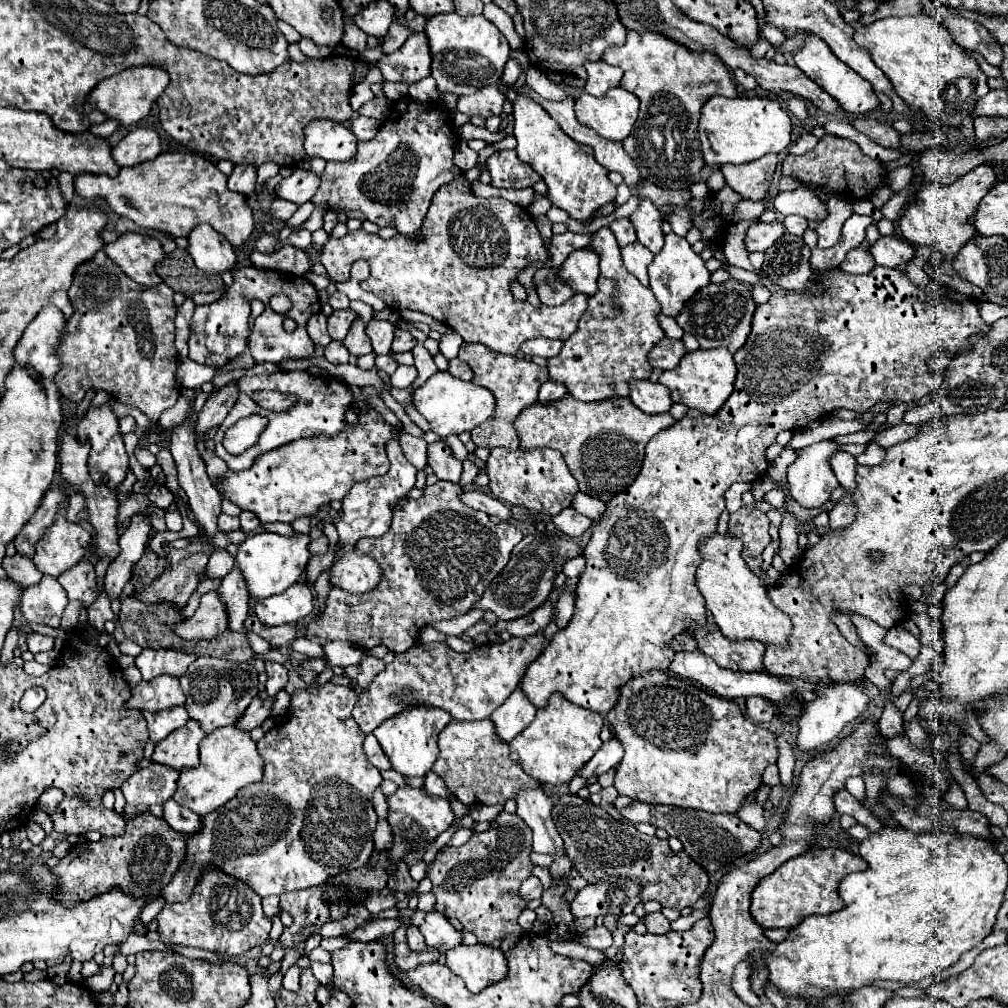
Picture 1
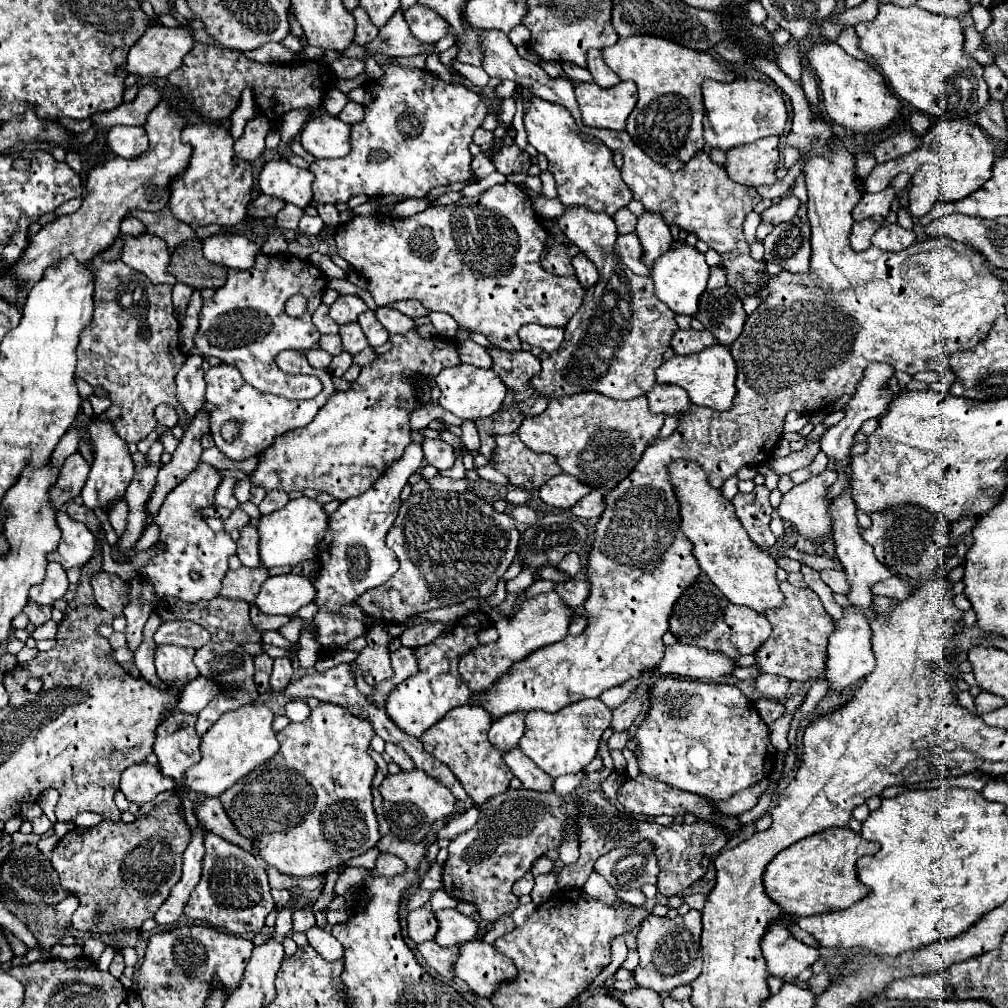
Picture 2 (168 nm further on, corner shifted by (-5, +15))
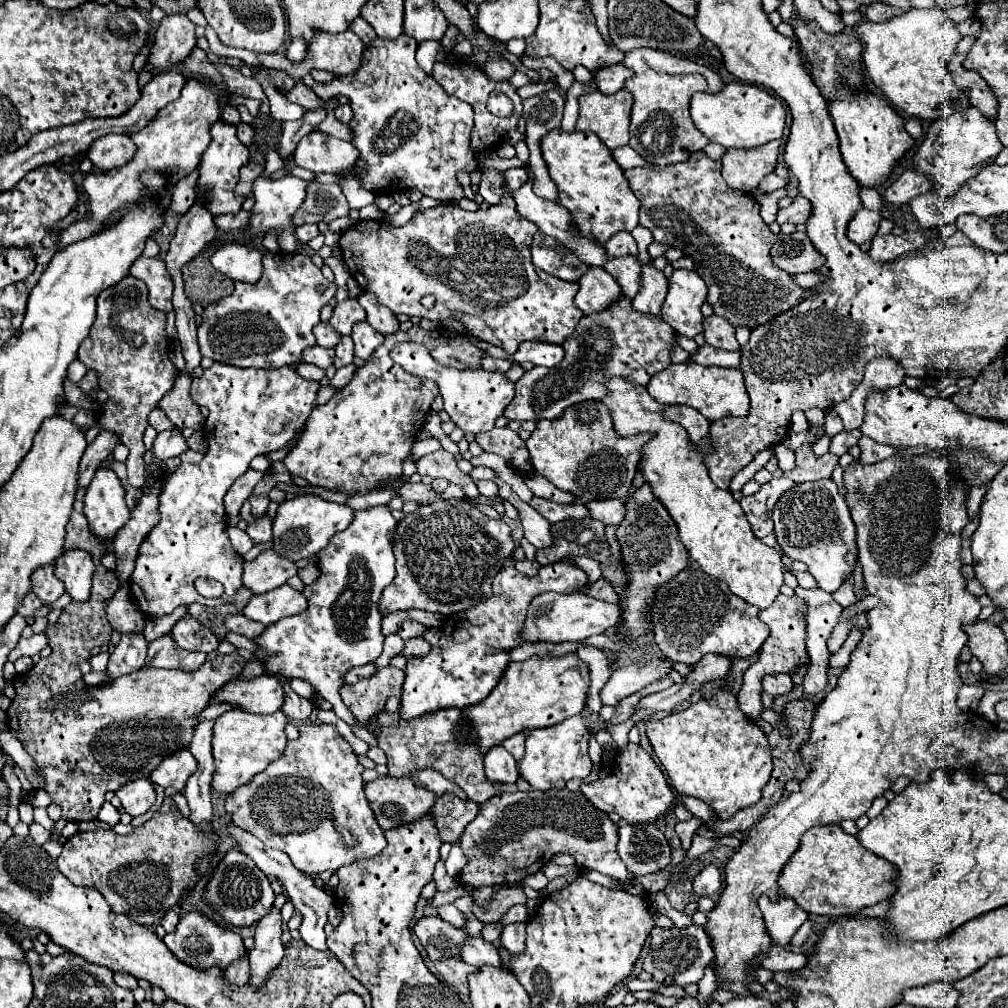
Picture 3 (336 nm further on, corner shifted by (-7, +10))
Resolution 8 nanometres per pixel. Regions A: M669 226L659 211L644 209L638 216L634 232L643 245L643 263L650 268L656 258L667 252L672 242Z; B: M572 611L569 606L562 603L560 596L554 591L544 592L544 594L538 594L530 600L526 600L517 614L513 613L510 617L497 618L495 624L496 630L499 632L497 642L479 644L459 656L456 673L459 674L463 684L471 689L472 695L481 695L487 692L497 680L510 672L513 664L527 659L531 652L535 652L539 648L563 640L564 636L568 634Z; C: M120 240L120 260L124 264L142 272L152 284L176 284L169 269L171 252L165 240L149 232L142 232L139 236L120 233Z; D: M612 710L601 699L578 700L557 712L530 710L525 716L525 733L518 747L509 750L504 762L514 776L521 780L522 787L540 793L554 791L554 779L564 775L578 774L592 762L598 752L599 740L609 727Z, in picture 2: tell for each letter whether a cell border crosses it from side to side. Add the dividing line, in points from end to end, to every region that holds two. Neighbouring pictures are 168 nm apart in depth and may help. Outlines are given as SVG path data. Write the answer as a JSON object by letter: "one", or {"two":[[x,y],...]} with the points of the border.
{"A":"one","B":"one","C":"one","D":{"two":[[518,747],[535,763],[553,779]]}}

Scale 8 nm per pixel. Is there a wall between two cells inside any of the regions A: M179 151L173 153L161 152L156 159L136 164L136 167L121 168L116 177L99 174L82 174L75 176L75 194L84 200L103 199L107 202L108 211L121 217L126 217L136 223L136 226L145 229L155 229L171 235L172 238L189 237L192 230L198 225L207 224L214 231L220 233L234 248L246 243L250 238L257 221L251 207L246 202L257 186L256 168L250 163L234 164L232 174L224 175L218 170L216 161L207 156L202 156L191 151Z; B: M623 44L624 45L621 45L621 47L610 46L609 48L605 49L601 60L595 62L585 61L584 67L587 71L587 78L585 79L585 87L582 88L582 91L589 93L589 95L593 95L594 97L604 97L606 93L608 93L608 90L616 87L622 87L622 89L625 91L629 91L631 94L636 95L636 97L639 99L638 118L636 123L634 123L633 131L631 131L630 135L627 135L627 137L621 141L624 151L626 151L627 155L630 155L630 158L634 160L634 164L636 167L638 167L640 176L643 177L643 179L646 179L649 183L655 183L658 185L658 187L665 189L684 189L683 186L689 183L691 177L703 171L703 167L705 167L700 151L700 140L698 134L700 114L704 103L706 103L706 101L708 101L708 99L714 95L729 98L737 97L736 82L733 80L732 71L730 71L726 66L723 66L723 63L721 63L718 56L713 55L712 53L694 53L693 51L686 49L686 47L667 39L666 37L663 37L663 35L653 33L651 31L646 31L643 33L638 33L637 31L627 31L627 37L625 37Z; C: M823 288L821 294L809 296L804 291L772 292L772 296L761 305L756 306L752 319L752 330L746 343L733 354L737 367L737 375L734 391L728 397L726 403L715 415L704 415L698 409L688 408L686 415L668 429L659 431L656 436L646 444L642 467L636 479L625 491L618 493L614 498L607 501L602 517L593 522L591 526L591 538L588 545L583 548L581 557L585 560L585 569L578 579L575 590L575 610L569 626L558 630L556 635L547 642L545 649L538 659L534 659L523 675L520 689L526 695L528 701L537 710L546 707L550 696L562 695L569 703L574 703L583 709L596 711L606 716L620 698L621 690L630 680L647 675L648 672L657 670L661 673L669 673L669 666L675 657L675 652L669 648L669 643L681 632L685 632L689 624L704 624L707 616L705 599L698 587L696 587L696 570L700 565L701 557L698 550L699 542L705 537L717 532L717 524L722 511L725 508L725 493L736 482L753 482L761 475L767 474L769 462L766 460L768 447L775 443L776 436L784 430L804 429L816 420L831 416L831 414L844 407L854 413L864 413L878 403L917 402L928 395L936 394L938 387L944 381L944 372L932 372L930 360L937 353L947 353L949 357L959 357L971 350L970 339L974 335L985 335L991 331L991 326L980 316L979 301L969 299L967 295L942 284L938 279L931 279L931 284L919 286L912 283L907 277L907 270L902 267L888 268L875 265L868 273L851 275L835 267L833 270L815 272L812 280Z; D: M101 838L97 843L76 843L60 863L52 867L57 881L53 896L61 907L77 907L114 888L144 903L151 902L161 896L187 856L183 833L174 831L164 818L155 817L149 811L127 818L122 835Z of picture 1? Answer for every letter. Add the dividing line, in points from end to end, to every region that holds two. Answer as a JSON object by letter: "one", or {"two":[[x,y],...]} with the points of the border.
{"A":{"two":[[227,176],[226,184],[232,190],[247,196]]},"B":{"two":[[600,60],[617,66],[621,70],[622,76],[619,86]]},"C":"one","D":"one"}

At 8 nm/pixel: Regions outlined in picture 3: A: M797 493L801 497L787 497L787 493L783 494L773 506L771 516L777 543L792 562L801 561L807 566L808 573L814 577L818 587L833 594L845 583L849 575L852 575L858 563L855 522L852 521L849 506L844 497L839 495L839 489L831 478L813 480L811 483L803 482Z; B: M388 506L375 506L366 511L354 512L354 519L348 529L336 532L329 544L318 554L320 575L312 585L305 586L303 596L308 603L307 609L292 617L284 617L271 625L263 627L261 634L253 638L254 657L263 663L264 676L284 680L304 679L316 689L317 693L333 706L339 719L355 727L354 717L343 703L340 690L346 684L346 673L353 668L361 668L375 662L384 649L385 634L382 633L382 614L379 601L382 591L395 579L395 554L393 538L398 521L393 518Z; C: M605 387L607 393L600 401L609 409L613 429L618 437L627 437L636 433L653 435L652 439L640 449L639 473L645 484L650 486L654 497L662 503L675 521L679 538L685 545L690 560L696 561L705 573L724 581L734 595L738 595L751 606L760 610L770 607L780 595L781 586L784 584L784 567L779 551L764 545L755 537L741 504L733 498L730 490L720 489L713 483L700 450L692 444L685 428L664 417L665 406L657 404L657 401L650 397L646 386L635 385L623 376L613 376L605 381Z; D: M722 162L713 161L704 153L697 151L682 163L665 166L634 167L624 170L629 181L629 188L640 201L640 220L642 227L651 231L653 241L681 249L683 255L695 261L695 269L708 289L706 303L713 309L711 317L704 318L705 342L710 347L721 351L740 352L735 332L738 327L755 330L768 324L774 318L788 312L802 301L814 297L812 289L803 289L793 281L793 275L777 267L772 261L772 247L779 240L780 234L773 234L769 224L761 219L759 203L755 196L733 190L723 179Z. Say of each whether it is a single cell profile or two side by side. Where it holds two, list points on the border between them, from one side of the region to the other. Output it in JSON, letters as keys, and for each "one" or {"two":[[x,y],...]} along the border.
{"A":"one","B":"one","C":"one","D":{"two":[[713,314],[722,316],[735,329]]}}

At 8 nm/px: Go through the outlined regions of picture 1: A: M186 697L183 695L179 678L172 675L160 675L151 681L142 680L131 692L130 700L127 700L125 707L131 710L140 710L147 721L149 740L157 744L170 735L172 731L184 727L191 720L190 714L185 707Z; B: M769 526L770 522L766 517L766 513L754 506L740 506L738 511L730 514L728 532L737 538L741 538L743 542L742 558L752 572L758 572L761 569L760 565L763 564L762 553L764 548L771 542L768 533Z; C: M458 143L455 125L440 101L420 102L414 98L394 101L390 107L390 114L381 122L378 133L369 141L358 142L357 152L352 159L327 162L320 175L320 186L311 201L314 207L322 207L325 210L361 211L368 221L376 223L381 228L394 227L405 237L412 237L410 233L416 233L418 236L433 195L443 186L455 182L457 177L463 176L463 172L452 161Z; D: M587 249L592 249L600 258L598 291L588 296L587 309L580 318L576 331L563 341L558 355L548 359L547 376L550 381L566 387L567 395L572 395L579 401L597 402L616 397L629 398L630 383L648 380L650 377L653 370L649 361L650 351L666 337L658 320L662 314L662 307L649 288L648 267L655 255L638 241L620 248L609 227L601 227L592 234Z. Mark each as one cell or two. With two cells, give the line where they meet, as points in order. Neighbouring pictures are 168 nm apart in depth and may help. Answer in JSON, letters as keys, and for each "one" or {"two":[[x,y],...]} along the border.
{"A":{"two":[[184,705],[178,704],[155,712],[144,709],[141,712]]},"B":"one","C":"one","D":{"two":[[620,248],[619,251],[625,268],[643,284],[648,286]]}}

